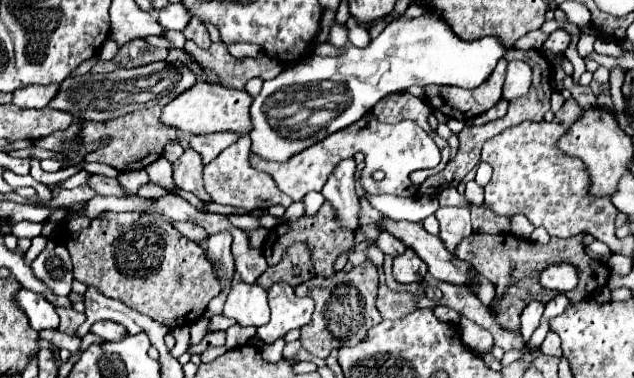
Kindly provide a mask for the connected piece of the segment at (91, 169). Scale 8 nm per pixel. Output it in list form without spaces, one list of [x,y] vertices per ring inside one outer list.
[[[83,161],[81,164],[82,169],[91,174],[101,174],[110,178],[117,178],[117,175],[120,173],[117,169],[103,163]]]

